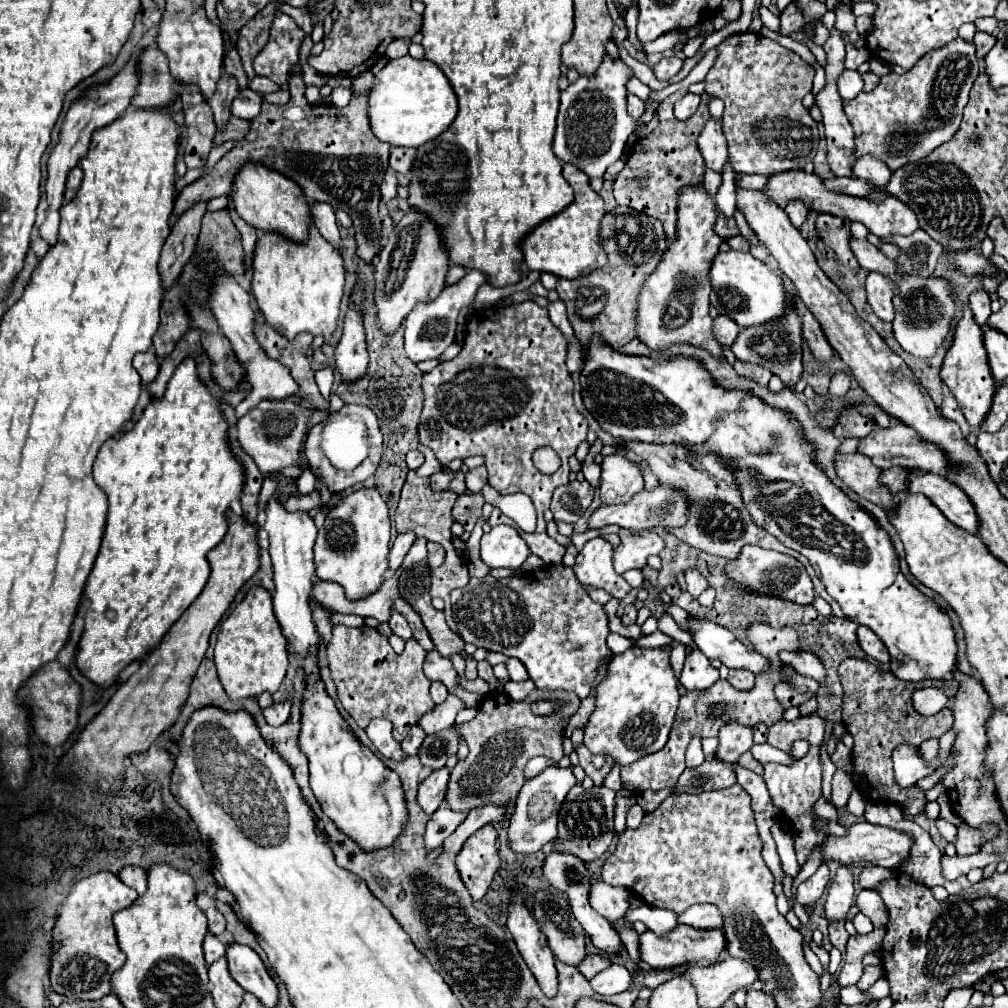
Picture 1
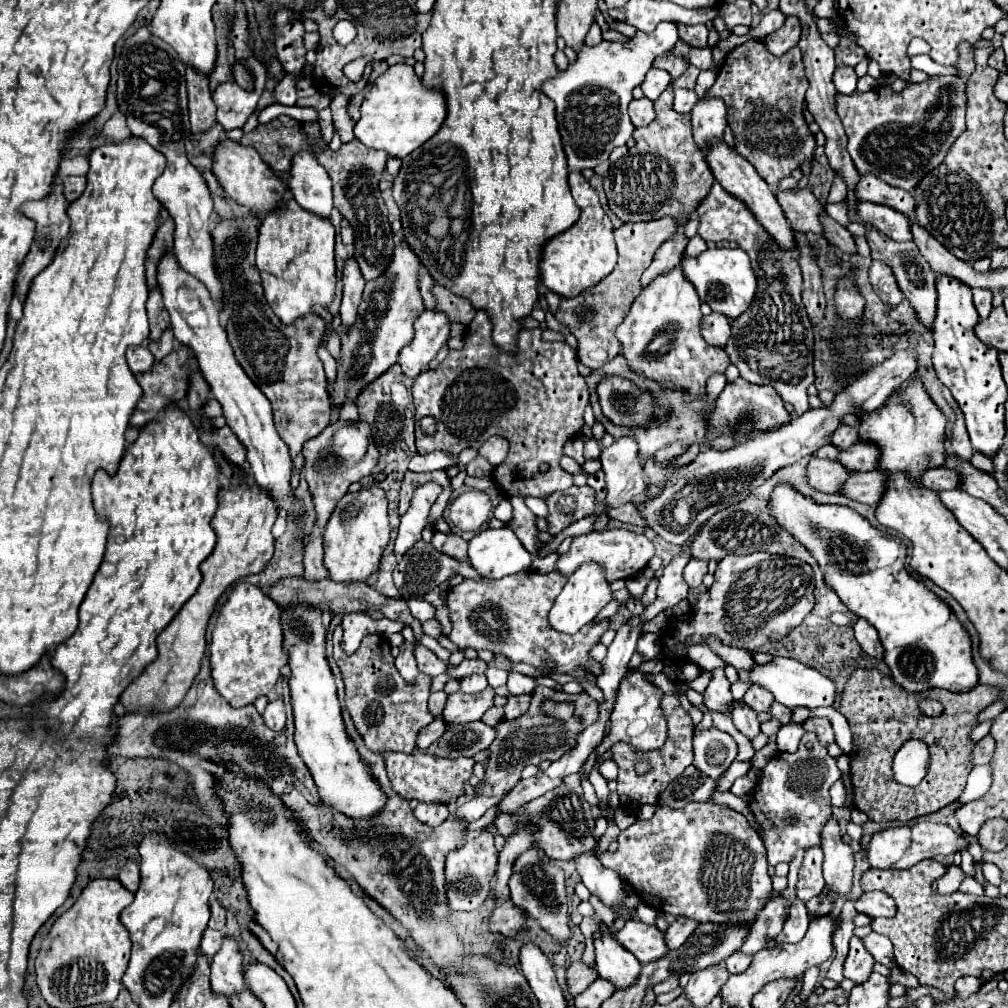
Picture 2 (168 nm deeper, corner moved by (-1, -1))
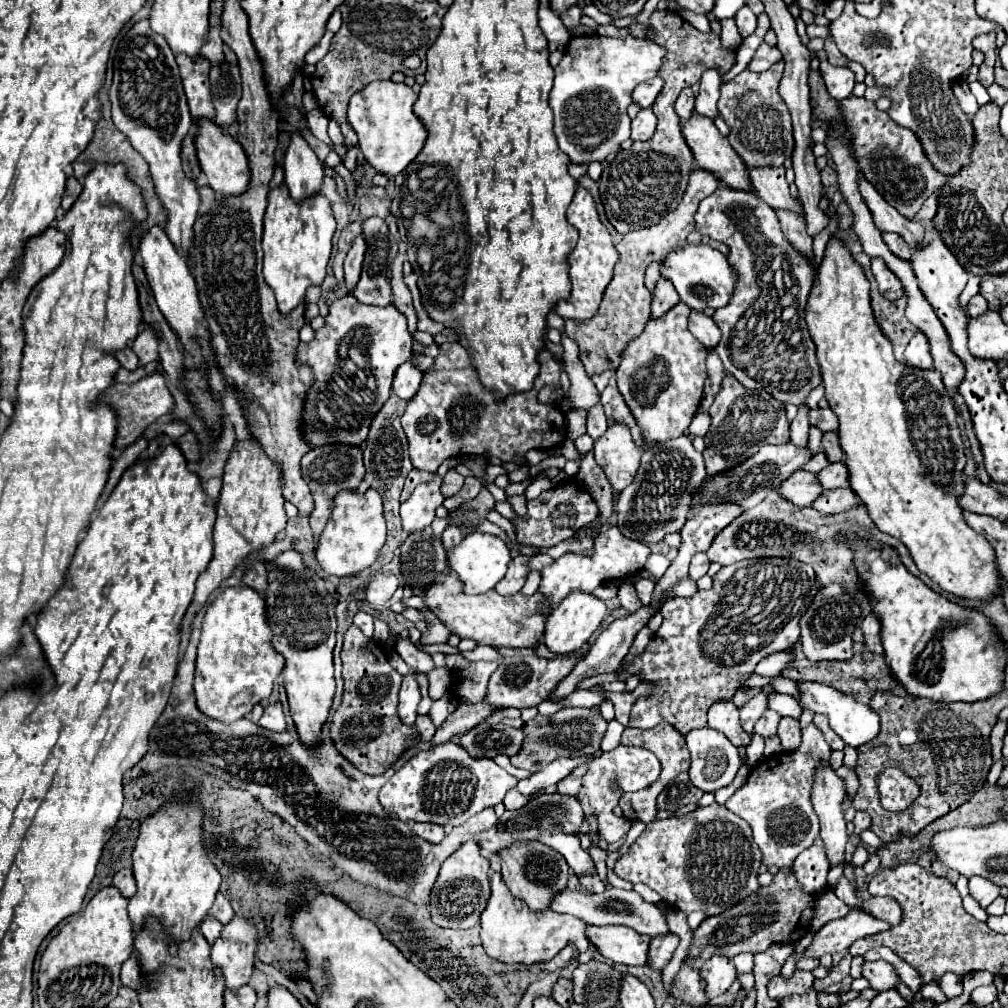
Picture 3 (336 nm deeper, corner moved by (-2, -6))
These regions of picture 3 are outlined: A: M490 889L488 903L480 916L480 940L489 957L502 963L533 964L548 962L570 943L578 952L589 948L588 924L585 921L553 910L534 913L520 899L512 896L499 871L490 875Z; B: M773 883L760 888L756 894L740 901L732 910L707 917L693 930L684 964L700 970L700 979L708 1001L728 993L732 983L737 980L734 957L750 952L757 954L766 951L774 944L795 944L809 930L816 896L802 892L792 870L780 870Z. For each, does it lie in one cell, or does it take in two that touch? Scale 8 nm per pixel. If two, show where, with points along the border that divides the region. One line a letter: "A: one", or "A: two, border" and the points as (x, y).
A: one
B: two, border (731, 959), (720, 954), (714, 954), (700, 967), (700, 970)

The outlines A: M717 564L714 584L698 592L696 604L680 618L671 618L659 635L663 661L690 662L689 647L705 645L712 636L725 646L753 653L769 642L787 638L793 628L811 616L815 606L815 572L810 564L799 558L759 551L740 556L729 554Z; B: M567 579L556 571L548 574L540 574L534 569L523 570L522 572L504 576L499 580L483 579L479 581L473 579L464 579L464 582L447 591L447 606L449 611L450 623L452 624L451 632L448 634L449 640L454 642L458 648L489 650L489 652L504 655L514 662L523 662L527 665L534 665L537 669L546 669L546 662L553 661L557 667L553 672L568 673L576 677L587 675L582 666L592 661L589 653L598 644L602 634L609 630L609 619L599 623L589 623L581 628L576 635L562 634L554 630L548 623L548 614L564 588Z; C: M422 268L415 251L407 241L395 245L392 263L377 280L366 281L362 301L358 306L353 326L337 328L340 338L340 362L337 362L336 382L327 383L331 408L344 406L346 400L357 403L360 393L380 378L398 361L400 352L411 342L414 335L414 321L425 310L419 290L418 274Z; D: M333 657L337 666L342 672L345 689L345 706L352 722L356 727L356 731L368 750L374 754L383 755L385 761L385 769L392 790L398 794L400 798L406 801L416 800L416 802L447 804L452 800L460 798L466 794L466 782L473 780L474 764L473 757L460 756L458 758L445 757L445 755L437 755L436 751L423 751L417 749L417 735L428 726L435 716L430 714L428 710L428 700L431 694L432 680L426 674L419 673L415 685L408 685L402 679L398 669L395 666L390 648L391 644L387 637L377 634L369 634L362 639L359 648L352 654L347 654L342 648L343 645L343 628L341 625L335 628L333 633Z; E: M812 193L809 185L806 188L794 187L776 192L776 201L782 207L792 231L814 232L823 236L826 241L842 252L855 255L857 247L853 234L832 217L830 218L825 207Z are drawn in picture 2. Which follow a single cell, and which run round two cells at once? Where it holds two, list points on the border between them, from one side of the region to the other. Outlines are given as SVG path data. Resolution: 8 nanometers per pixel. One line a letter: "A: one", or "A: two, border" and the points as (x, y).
A: one
B: one
C: one
D: two, border (417, 749), (410, 753), (396, 751), (386, 752), (383, 755)
E: two, border (824, 210), (818, 218), (819, 224), (822, 227), (822, 235)

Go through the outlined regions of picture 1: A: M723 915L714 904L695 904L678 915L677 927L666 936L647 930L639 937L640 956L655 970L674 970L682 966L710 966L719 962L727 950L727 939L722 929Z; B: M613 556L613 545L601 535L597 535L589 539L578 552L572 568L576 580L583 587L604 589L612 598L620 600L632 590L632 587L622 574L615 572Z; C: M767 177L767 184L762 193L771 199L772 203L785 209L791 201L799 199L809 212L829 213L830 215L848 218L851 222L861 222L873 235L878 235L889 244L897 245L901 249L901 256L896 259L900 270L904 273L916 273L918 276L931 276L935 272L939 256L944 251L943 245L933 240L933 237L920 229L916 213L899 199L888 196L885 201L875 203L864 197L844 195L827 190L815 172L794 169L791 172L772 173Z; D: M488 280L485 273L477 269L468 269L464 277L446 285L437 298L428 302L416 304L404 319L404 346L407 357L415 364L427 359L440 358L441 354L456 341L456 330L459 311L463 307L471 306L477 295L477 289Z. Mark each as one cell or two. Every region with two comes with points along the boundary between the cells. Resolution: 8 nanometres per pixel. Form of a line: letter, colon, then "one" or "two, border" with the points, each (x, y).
A: two, border (678, 924), (684, 923), (696, 928), (721, 927)
B: one
C: two, border (919, 229), (917, 228), (908, 235), (888, 235), (883, 238)
D: one

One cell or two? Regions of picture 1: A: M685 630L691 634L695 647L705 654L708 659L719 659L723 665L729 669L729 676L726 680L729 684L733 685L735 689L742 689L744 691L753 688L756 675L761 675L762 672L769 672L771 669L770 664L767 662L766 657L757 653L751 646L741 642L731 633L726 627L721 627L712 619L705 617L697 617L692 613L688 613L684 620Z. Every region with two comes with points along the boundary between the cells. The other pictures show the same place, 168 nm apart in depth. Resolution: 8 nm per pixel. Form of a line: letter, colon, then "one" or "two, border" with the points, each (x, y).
A: two, border (729, 669), (733, 667), (746, 668), (756, 674)

